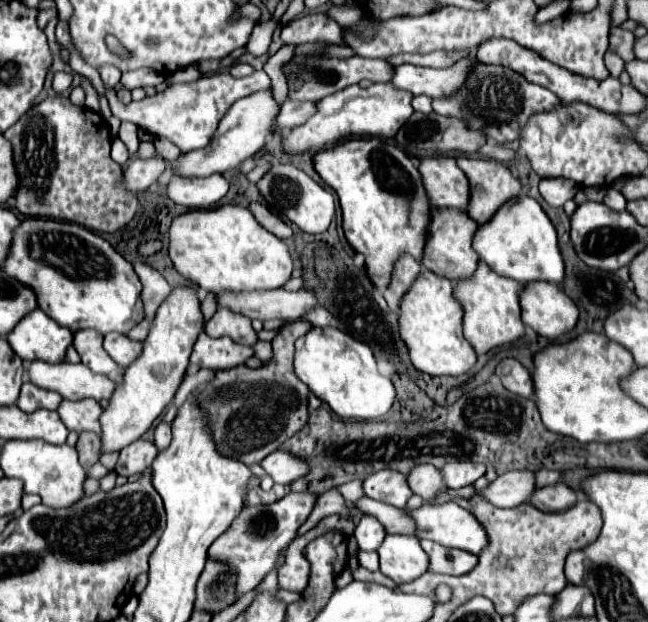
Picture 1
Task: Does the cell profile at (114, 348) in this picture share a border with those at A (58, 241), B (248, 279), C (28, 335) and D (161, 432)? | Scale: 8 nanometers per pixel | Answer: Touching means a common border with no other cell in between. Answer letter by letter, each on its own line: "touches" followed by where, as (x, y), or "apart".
A: touches (115, 331)
B: apart
C: apart
D: apart

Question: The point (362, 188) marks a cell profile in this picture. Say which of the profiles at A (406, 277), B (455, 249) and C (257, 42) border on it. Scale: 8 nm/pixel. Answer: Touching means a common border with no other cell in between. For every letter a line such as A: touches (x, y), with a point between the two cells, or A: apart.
A: touches (393, 266)
B: touches (427, 233)
C: apart

